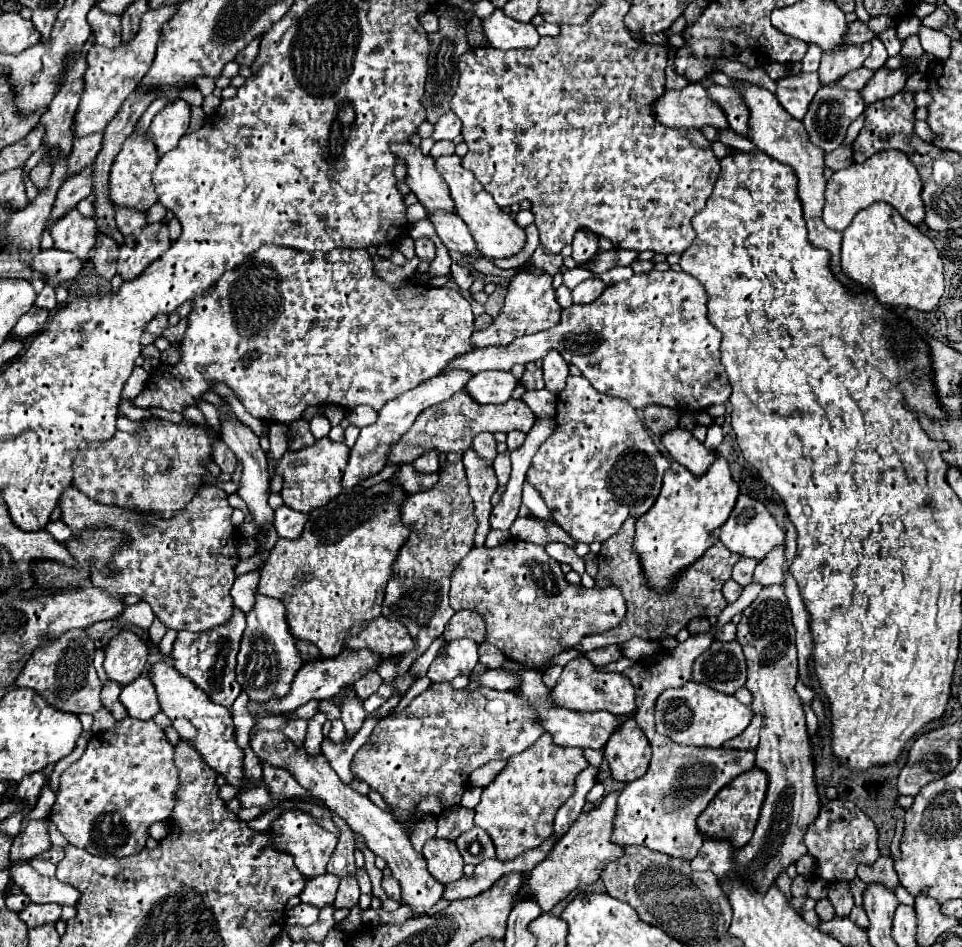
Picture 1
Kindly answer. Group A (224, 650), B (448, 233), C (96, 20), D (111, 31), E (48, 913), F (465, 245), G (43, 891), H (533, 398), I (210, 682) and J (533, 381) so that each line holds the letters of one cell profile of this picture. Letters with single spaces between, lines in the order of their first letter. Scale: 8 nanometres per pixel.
A I
B F
C D
E
G
H
J

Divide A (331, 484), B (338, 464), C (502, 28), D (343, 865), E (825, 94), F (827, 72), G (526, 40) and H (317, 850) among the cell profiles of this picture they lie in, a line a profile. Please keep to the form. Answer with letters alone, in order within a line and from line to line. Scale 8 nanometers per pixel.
A B
C G
D
E
F
H

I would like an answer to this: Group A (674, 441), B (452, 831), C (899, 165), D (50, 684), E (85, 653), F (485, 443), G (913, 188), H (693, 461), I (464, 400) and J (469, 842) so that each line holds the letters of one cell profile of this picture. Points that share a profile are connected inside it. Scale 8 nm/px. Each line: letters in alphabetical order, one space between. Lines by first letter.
A H
B
C G
D E
F
I
J

